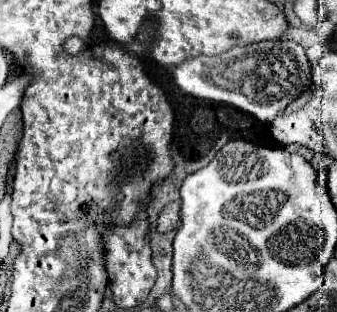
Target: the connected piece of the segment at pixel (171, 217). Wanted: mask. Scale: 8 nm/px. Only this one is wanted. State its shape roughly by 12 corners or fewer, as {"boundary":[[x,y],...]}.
{"boundary":[[180,201],[166,205],[158,217],[158,231],[180,227]]}

